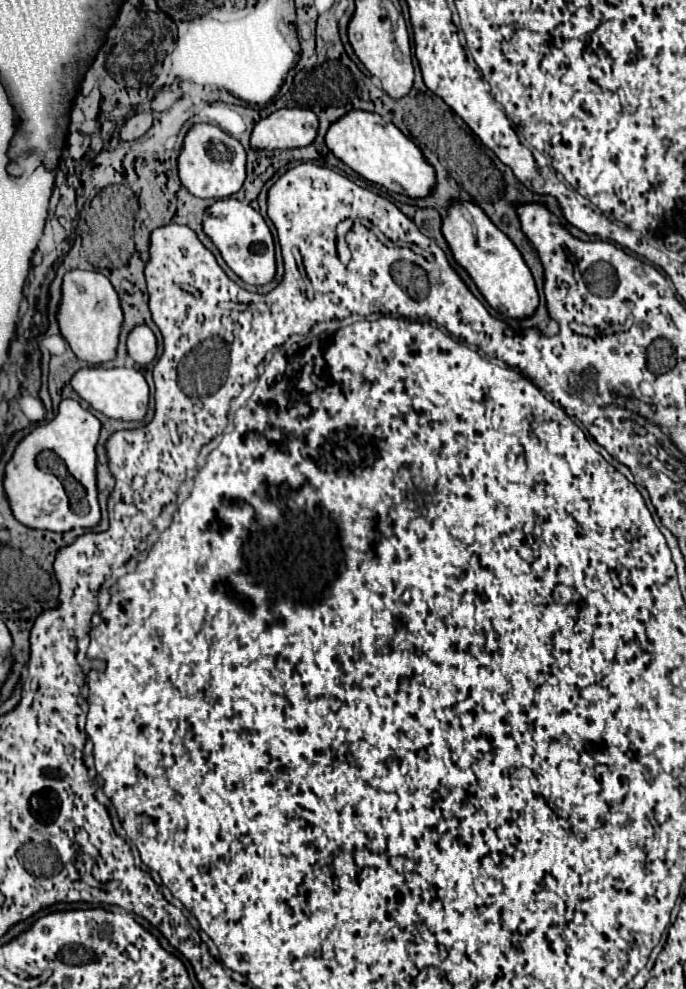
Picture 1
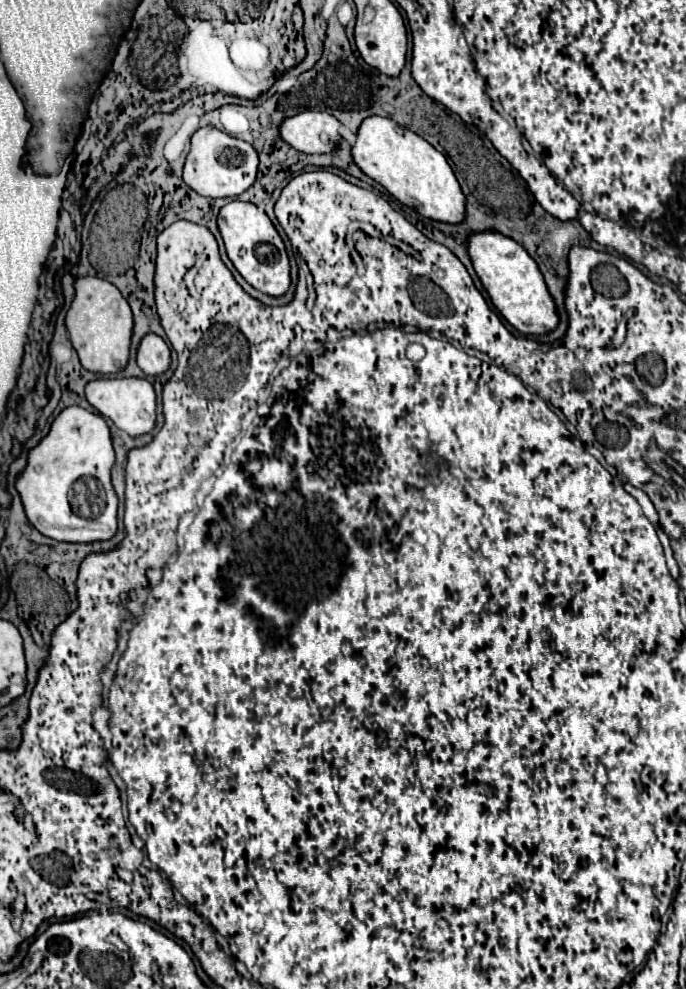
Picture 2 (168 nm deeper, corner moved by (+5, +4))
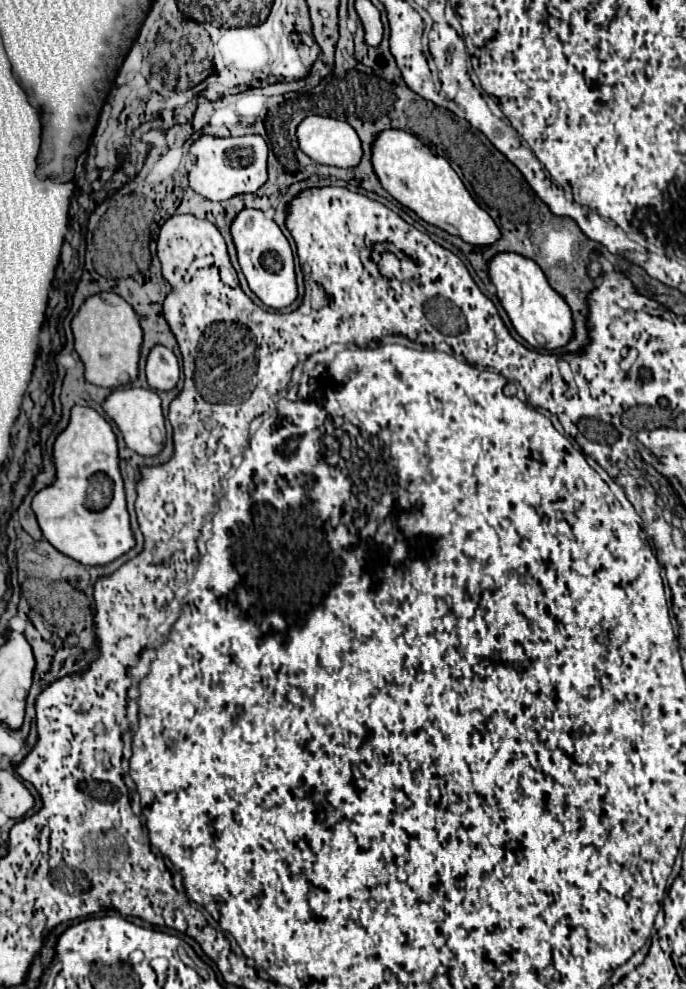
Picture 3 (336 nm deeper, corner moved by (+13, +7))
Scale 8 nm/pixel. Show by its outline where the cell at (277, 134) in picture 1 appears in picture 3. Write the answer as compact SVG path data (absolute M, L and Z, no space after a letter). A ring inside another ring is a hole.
M307 116L301 120L301 124L295 130L295 138L299 142L299 148L315 162L319 164L329 164L329 166L339 166L339 168L351 168L357 166L361 160L361 140L353 132L353 128L337 118L329 116Z

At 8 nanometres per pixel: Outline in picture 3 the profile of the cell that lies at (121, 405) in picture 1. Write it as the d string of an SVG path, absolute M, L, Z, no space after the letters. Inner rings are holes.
M115 388L103 402L103 410L109 414L109 418L117 424L117 428L123 434L125 444L143 454L143 456L153 456L161 450L163 440L165 440L165 420L161 412L161 400L151 388Z

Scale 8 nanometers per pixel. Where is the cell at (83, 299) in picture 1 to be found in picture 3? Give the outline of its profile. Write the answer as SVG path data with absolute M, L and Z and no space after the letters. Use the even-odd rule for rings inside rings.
M97 292L89 296L71 320L75 352L79 354L85 380L103 388L117 388L137 378L137 362L141 348L141 326L133 308L117 294Z

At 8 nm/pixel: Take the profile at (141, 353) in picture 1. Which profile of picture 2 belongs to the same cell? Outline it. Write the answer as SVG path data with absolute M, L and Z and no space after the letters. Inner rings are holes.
M149 333L139 345L137 363L147 375L157 377L171 367L171 349L159 335Z

